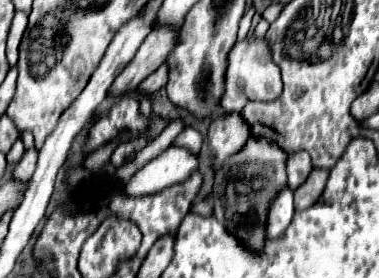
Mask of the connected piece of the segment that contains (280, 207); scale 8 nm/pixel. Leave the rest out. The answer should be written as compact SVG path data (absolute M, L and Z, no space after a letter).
M283 186L279 190L279 198L271 202L271 214L267 218L267 236L279 238L283 230L287 230L291 218L293 218L293 190L289 186Z

